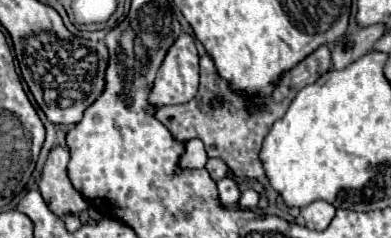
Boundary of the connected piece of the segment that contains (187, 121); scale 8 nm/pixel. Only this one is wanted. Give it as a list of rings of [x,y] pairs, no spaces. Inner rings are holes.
[[[322,45],[314,53],[310,53],[298,67],[294,67],[292,71],[288,71],[284,75],[284,79],[280,81],[280,85],[276,87],[276,91],[272,93],[270,99],[258,99],[258,103],[266,103],[264,111],[256,111],[256,113],[250,115],[248,109],[246,109],[246,103],[236,93],[230,91],[228,83],[218,75],[212,59],[208,55],[204,55],[200,59],[200,89],[198,89],[198,95],[192,101],[182,103],[182,105],[160,107],[156,117],[162,123],[166,123],[166,127],[170,127],[170,131],[176,139],[182,139],[182,141],[188,141],[192,137],[202,139],[204,145],[206,145],[208,157],[224,159],[224,163],[228,165],[228,169],[236,177],[260,179],[260,177],[264,177],[264,167],[262,167],[262,161],[260,161],[262,139],[268,135],[274,121],[278,121],[286,113],[286,109],[294,101],[296,93],[304,85],[308,85],[310,81],[314,83],[322,73],[326,73],[330,69],[332,69],[332,55],[330,55],[330,49],[326,45]]]

